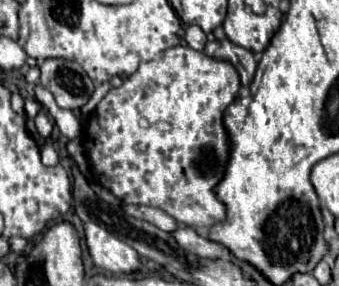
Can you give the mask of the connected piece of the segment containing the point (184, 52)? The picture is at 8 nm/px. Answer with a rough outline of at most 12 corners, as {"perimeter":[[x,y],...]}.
{"perimeter":[[172,47],[112,87],[98,181],[198,231],[224,221],[230,63]]}

